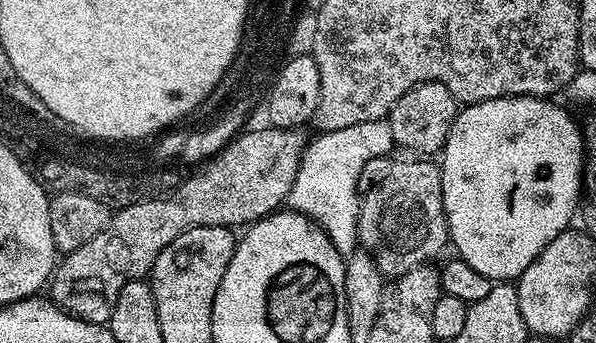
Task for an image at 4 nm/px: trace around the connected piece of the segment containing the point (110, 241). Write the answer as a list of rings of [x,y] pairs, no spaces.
[[[263,125],[255,131],[248,130],[234,136],[201,168],[203,171],[195,179],[186,179],[182,184],[177,184],[170,195],[115,210],[103,231],[96,233],[92,241],[80,245],[80,249],[69,252],[63,258],[66,260],[57,264],[48,284],[49,298],[78,319],[89,323],[109,324],[112,309],[116,309],[116,297],[120,297],[120,289],[124,289],[124,285],[128,285],[128,281],[133,279],[146,279],[154,267],[156,257],[160,257],[160,253],[168,245],[172,245],[172,241],[176,241],[180,233],[188,233],[188,229],[197,227],[242,229],[279,210],[289,198],[292,181],[296,181],[298,166],[306,151],[307,136],[302,136],[301,130],[289,127]]]

